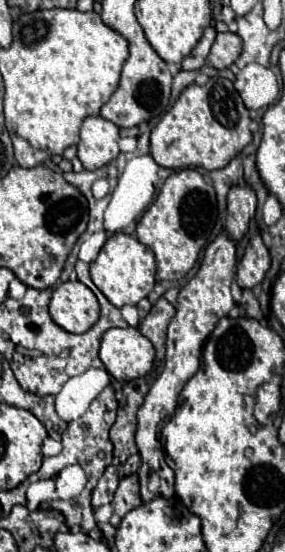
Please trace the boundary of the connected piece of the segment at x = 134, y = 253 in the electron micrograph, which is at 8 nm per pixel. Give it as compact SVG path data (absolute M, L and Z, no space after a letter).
M121 232L109 236L109 240L101 248L99 256L91 262L91 280L93 280L93 284L117 308L121 308L125 304L135 306L139 300L147 298L147 294L155 286L155 274L157 274L155 254L147 246L143 246L137 238L121 234Z

